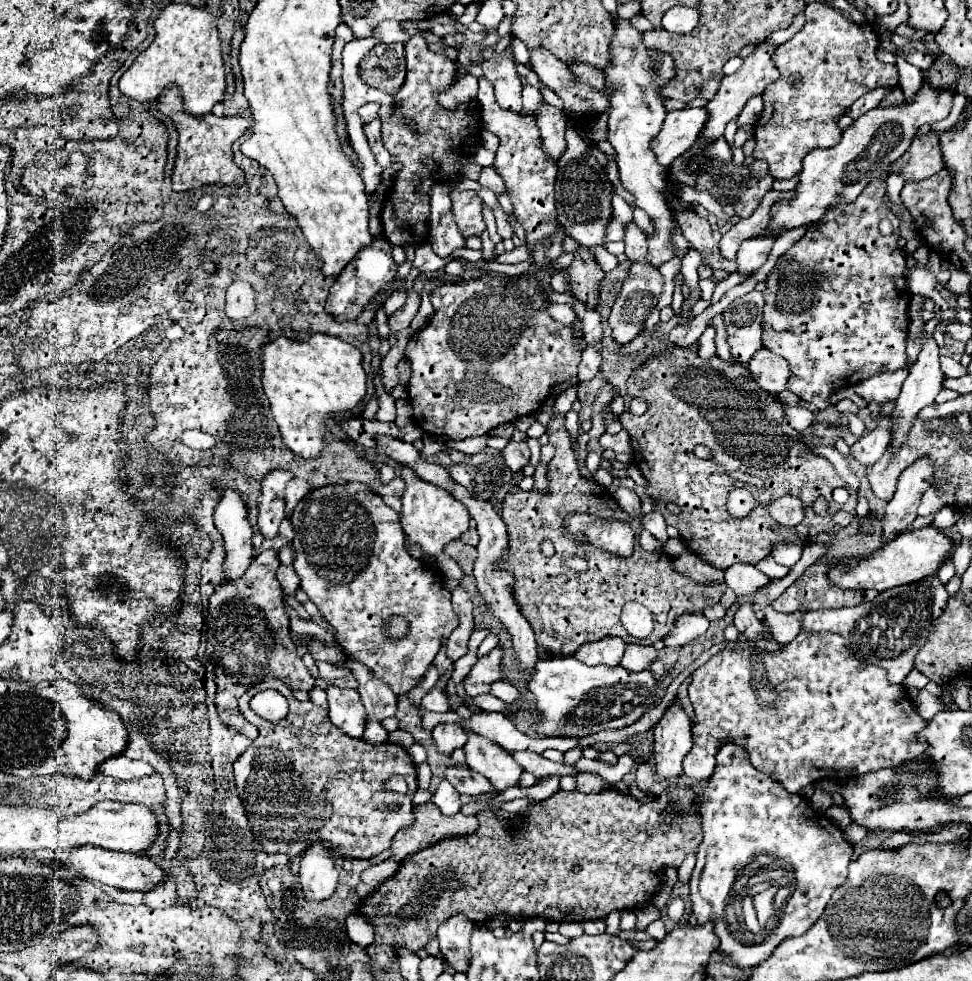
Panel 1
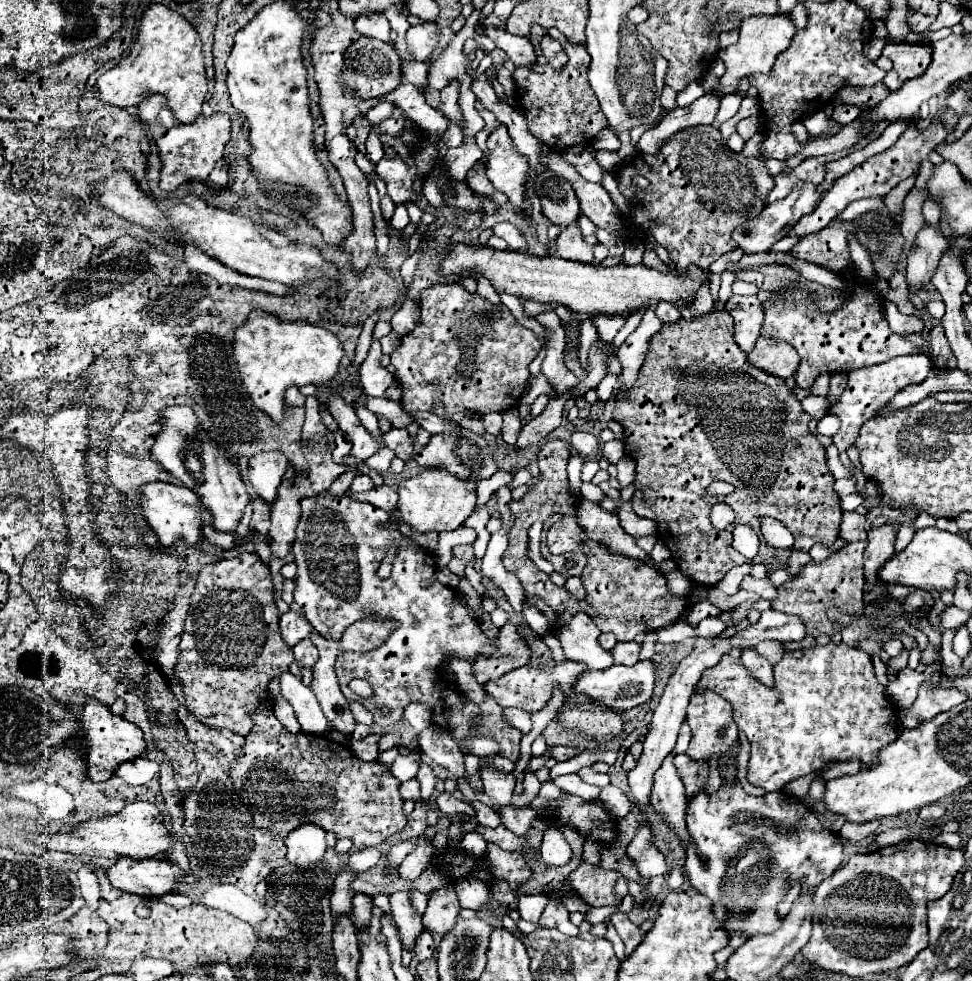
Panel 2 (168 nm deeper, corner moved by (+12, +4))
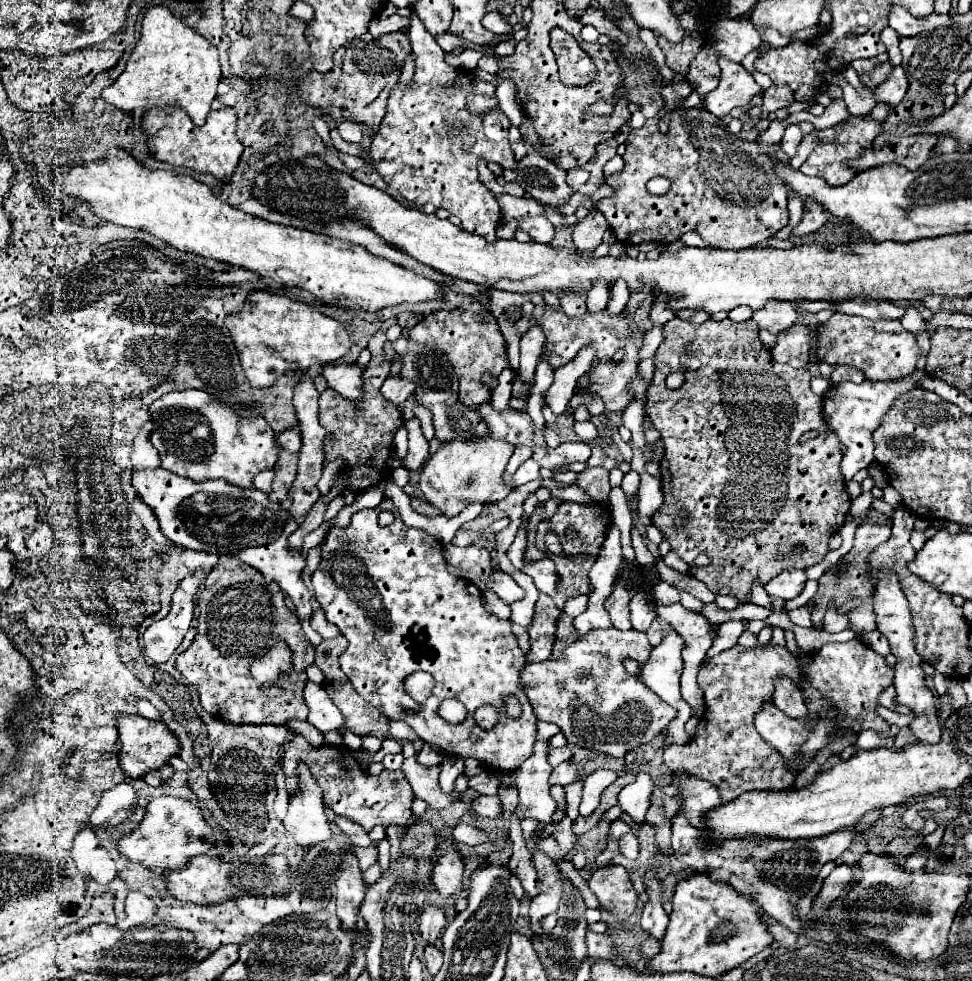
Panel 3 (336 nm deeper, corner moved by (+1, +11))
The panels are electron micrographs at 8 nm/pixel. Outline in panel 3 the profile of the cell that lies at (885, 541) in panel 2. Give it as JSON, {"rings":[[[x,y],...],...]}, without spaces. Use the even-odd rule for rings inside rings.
{"rings":[[[881,569],[879,577],[875,581],[877,583],[875,583],[875,595],[873,595],[873,609],[875,609],[875,615],[877,615],[877,629],[889,639],[891,653],[897,659],[895,679],[893,679],[893,685],[895,685],[895,691],[897,691],[897,703],[911,707],[911,711],[919,715],[909,725],[919,741],[929,741],[929,743],[939,741],[941,727],[939,727],[937,709],[935,709],[935,703],[933,703],[935,699],[933,699],[933,693],[929,691],[929,687],[925,685],[925,673],[921,669],[921,657],[917,655],[917,649],[915,649],[915,629],[913,629],[913,623],[911,623],[909,601],[905,597],[901,581],[899,581],[899,577],[893,569]]]}

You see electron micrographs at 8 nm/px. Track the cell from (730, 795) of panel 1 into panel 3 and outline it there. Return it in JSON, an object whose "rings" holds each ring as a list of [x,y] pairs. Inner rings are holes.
{"rings":[[[683,775],[679,779],[679,795],[683,795],[681,811],[685,811],[689,823],[693,823],[699,829],[707,829],[707,813],[723,805],[719,789],[709,781],[695,779],[693,775]]]}

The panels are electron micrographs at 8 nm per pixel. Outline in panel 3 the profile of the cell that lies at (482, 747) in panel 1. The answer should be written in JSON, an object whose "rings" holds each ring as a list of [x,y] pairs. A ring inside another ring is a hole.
{"rings":[[[515,811],[511,813],[511,819],[509,819],[509,837],[513,841],[513,855],[507,863],[507,867],[519,877],[521,885],[525,887],[525,893],[533,899],[541,891],[541,881],[537,877],[535,865],[533,865],[531,853],[527,849],[527,843],[523,839],[523,831],[521,831],[521,825],[519,825]]]}

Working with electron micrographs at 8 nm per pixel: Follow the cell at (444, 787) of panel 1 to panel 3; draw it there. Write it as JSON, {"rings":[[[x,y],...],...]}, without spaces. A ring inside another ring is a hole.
{"rings":[[[481,795],[481,797],[477,797],[471,803],[471,807],[473,807],[473,811],[477,815],[483,815],[483,817],[499,817],[501,815],[501,801],[499,801],[499,797]]]}

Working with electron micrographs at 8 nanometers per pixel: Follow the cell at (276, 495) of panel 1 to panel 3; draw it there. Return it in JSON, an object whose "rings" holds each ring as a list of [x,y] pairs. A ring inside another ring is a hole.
{"rings":[[[291,429],[287,433],[281,433],[281,437],[277,437],[277,445],[281,449],[287,449],[289,453],[297,455],[299,449],[301,449],[301,433],[299,433],[299,429]]]}

